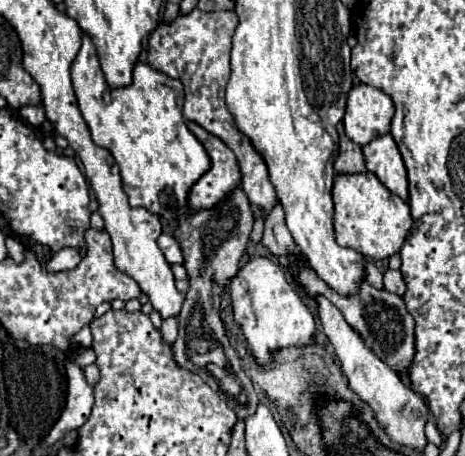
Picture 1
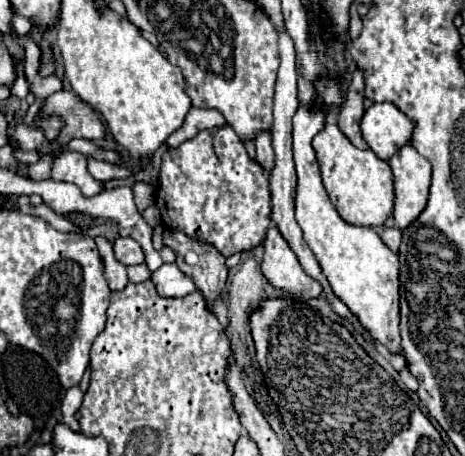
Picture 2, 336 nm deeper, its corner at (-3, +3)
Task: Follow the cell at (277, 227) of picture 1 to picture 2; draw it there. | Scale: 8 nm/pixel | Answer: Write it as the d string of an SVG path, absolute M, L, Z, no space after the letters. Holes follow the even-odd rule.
M261 131L261 133L257 133L257 137L255 137L255 149L257 149L257 161L263 165L263 169L269 173L271 169L273 169L273 159L275 159L275 155L273 155L273 147L271 147L271 133L269 131Z

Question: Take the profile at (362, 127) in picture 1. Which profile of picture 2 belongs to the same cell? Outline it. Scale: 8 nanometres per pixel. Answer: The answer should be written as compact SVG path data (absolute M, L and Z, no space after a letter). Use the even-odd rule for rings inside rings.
M375 103L361 119L361 133L375 155L387 161L399 147L411 141L413 123L393 103Z

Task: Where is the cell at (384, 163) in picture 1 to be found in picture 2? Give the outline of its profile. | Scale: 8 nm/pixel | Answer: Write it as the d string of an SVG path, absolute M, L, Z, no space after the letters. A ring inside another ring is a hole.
M411 145L401 147L391 159L395 179L393 221L399 229L407 229L423 211L431 185L431 163Z

